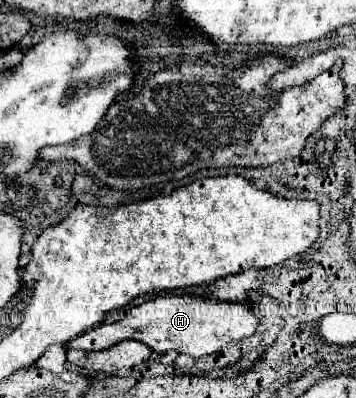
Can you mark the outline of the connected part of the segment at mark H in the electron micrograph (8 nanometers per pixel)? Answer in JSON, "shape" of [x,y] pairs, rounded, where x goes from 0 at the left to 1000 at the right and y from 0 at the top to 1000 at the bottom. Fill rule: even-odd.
{"shape":[[[447,744],[435,754],[402,759],[362,779],[362,789],[317,814],[278,814],[194,859],[183,874],[216,879],[295,879],[346,854],[385,854],[413,864],[424,879],[463,889],[469,879],[514,884],[542,899],[565,899],[598,884],[621,884],[632,869],[660,864],[705,839],[716,839],[728,819],[728,799],[711,789],[705,769],[666,759],[604,759],[565,744]]]}

